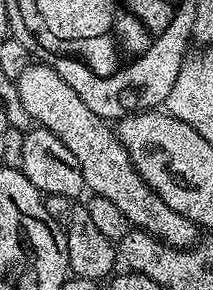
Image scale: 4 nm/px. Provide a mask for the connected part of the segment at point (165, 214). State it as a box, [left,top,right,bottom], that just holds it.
[16,61,197,247]

